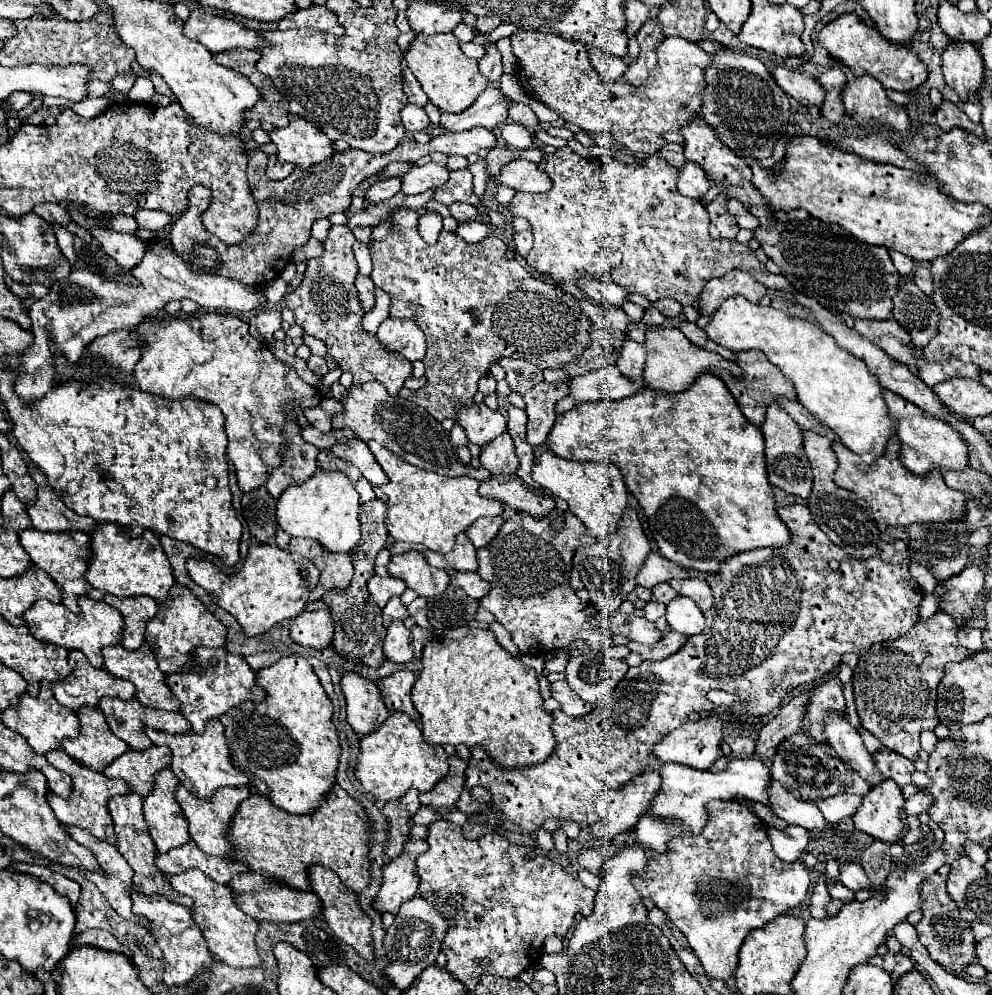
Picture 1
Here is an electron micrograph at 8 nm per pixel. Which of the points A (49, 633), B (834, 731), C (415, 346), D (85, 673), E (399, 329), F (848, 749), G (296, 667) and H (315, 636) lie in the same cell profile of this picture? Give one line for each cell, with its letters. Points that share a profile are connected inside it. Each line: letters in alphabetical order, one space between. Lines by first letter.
A
B F
C E
D
G
H

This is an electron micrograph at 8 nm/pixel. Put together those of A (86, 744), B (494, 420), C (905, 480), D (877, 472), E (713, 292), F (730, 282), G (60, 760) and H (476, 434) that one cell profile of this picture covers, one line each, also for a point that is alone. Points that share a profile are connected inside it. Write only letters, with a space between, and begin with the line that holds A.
A
B H
C D
E F
G

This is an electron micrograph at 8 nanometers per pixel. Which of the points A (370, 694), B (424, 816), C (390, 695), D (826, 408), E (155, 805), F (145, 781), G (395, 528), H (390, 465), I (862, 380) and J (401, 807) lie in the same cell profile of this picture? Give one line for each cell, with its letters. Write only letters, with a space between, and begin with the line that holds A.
A
B
C
D I
E
F
G H
J

